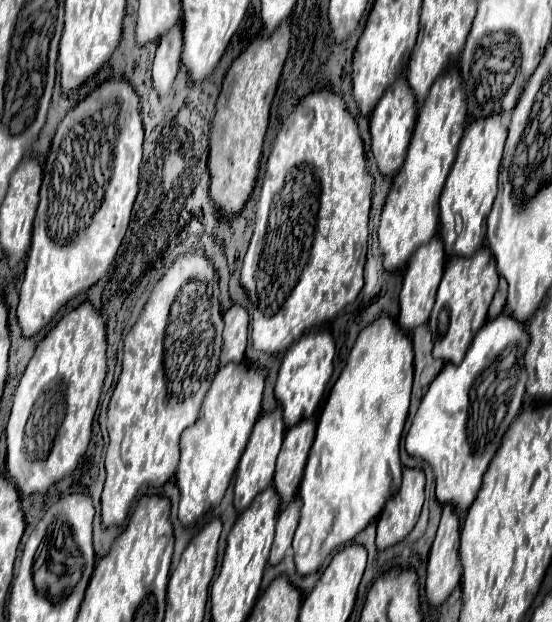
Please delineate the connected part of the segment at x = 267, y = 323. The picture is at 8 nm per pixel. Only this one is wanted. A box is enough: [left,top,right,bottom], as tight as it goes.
[241,88,373,354]

